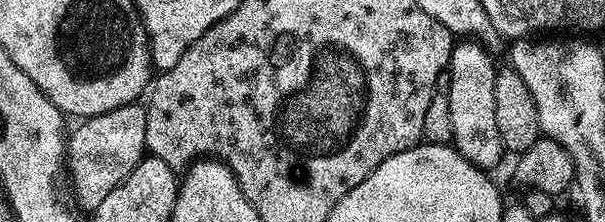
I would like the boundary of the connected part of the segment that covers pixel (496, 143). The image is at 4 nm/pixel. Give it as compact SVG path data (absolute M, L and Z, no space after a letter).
M461 40L454 45L453 55L449 57L447 73L449 75L449 99L451 100L452 145L471 164L480 170L493 172L501 162L501 154L506 153L503 140L499 136L499 124L495 121L495 76L498 67L493 66L494 55L490 54L480 42Z

